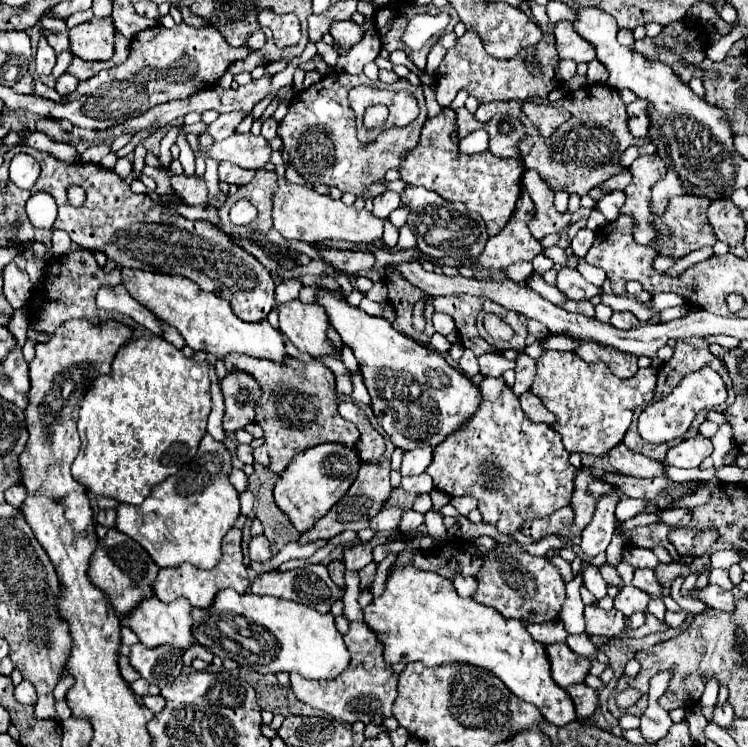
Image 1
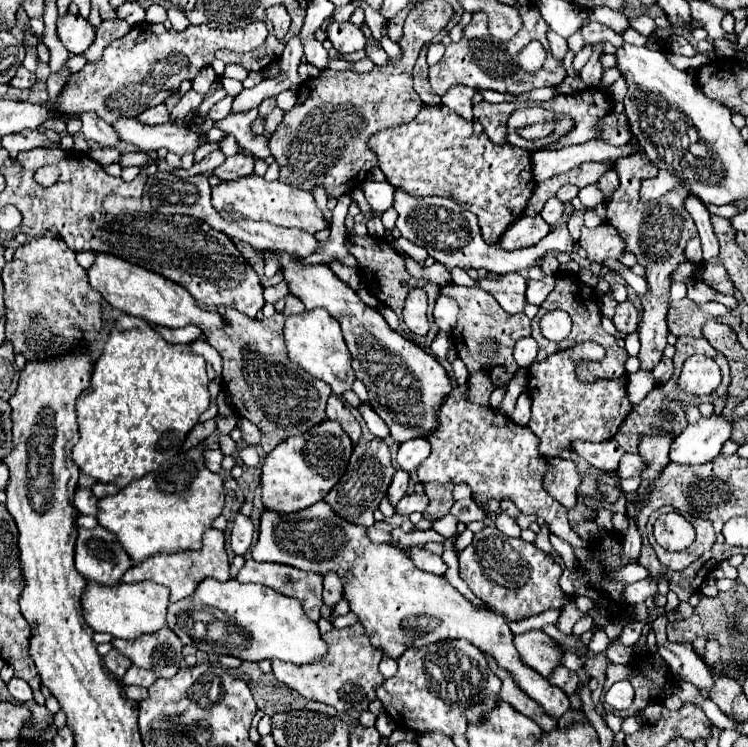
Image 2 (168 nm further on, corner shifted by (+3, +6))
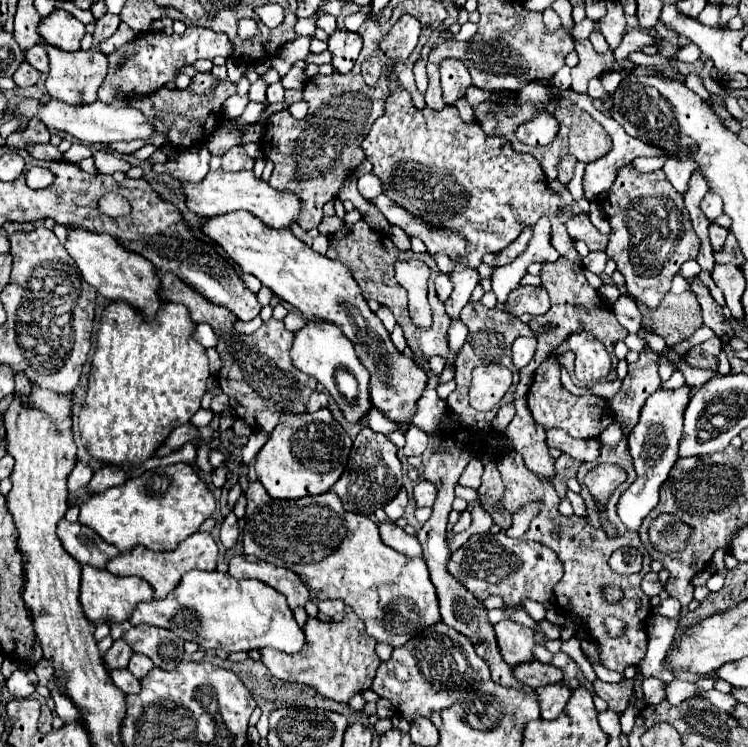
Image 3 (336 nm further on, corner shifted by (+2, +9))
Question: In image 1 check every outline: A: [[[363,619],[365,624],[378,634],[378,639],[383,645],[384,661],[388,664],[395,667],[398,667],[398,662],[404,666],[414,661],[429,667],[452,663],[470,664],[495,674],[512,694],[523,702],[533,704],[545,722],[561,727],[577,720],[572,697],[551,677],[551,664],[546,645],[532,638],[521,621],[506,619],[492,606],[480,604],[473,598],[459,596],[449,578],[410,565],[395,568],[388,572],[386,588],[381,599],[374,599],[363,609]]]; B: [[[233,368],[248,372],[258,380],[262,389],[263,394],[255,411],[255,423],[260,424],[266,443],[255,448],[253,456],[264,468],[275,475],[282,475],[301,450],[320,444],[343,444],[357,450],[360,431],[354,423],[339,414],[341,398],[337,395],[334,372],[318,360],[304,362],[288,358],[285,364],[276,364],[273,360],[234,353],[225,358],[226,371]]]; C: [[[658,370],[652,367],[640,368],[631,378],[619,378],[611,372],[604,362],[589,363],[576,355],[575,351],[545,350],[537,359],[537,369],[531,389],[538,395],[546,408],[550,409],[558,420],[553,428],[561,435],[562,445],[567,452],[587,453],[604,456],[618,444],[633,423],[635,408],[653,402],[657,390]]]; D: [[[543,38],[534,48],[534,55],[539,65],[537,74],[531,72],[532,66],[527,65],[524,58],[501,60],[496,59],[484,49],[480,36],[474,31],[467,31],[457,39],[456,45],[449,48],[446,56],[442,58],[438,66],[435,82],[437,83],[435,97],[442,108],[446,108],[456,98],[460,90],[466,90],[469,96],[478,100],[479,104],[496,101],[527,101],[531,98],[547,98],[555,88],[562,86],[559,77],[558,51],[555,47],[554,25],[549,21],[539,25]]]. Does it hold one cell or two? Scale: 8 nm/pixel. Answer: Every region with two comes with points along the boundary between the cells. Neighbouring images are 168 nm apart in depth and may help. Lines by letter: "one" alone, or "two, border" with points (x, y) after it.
A: one
B: one
C: one
D: one

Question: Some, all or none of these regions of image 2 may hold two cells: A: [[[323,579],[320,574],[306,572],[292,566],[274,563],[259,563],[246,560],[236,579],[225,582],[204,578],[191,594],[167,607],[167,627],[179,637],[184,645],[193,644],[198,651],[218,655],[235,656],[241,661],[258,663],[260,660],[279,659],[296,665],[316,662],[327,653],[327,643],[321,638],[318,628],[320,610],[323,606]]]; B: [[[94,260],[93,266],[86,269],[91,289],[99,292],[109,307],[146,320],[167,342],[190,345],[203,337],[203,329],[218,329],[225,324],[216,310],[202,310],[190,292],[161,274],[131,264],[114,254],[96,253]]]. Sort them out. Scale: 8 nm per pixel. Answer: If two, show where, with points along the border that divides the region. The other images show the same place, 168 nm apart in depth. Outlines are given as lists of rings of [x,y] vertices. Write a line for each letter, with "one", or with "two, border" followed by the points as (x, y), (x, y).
A: two, border (235, 579), (243, 583), (262, 583), (284, 595), (294, 597), (306, 615), (316, 623)
B: two, border (152, 325), (174, 328), (194, 324), (202, 329)

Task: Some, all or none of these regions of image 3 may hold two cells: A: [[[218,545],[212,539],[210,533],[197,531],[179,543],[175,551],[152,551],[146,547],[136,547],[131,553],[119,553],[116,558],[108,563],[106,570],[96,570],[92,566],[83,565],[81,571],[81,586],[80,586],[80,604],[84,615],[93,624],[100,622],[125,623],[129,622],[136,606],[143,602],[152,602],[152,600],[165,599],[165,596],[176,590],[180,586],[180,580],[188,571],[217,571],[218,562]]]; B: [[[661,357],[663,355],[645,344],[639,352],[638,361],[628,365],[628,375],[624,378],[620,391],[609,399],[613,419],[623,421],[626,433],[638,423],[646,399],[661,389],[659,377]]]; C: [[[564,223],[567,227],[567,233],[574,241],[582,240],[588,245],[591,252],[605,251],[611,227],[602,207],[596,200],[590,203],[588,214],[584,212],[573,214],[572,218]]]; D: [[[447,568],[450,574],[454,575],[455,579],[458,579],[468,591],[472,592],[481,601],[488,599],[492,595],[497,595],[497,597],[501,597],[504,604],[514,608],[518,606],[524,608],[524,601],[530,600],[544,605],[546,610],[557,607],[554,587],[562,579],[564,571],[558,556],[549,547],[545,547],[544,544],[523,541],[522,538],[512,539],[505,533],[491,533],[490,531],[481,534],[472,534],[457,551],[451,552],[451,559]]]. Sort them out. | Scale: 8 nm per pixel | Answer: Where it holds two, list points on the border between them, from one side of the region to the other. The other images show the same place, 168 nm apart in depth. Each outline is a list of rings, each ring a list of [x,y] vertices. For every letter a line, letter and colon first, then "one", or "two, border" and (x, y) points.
A: two, border (106, 570), (118, 576), (140, 576), (151, 585), (154, 599)
B: one
C: two, border (588, 214), (589, 220), (602, 232), (608, 234)
D: one

